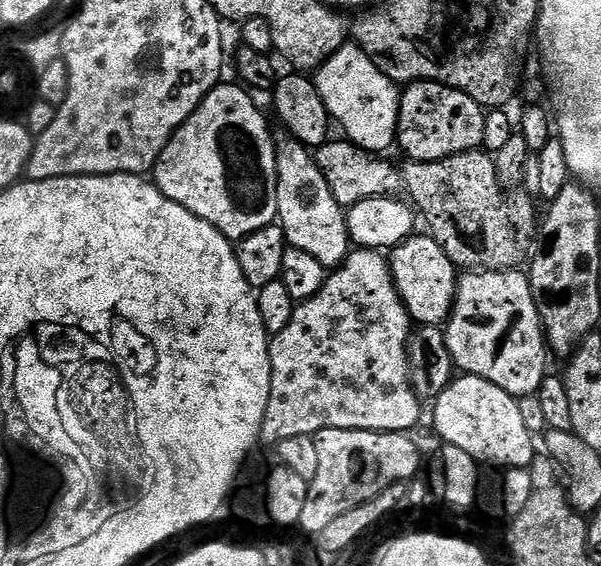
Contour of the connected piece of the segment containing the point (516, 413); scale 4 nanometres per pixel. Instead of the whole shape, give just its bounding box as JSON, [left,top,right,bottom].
[433,375,536,470]

